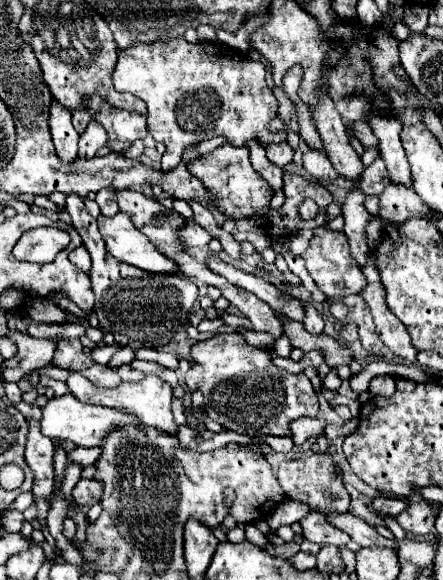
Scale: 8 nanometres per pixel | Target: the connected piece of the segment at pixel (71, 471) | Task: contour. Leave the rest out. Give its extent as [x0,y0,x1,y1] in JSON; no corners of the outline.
[62,463,83,497]

